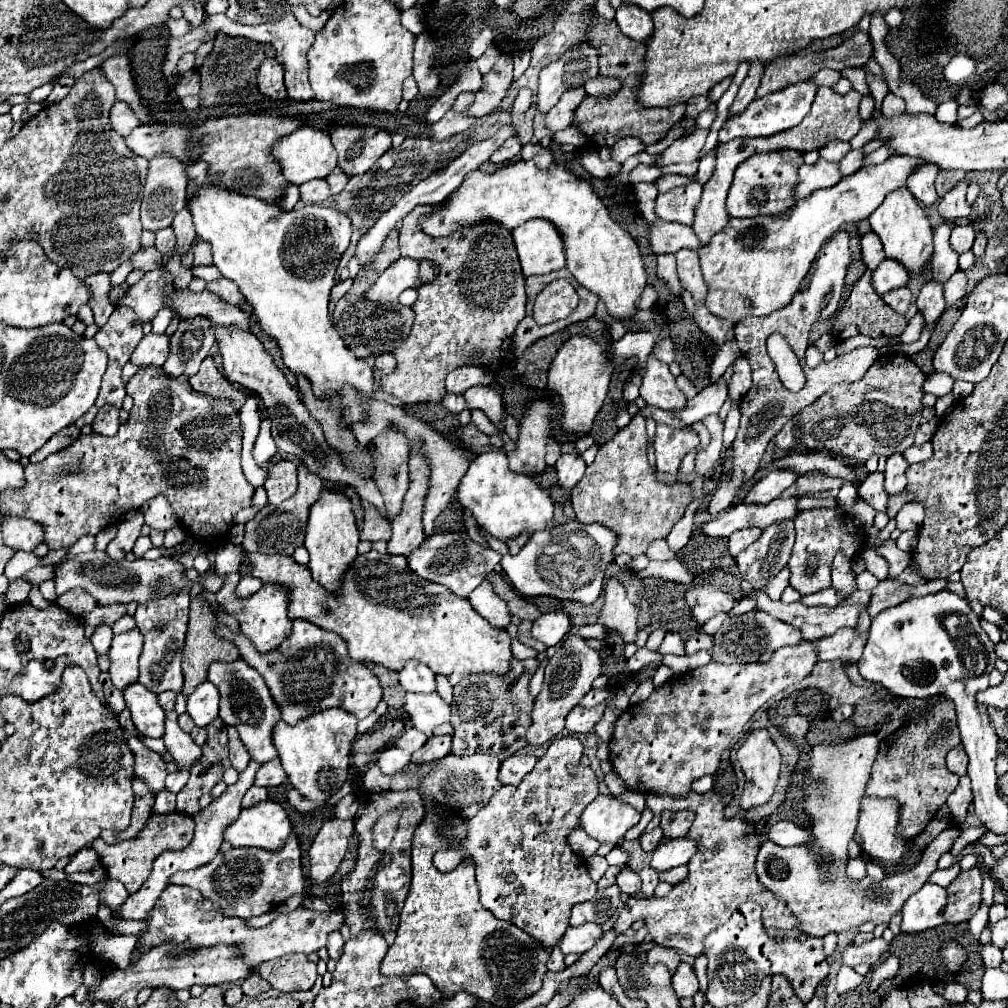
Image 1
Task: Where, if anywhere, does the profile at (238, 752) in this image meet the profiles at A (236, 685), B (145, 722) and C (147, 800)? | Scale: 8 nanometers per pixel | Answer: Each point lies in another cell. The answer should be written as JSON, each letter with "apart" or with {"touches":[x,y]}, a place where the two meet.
{"A":{"touches":[240,739]},"B":"apart","C":"apart"}

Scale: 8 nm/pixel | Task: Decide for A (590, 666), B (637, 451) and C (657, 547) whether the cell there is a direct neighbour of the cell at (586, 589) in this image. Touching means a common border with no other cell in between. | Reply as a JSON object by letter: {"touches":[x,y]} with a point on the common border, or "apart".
{"A":"apart","B":{"touches":[607,527]},"C":"apart"}

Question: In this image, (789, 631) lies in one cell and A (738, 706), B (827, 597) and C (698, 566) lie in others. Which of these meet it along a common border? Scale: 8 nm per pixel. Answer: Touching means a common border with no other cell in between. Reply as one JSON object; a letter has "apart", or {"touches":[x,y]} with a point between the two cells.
{"A":{"touches":[734,662]},"B":"apart","C":"apart"}

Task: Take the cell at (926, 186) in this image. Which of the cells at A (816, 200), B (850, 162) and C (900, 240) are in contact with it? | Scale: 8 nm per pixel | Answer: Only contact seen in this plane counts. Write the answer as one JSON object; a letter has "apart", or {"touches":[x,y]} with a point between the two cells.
{"A":{"touches":[912,173]},"B":"apart","C":{"touches":[913,195]}}

